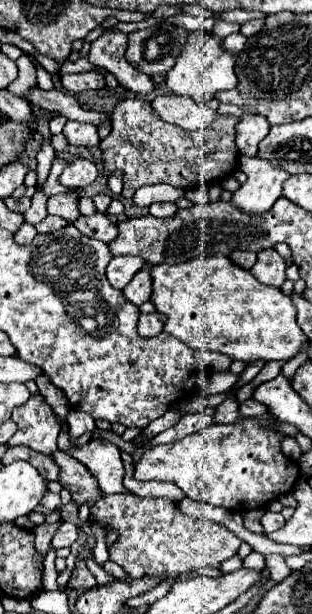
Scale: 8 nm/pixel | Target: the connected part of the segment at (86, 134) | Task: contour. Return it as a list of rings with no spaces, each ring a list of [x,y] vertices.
[[[67,120],[65,128],[63,128],[63,136],[67,138],[69,144],[85,146],[85,148],[93,148],[101,142],[95,126],[83,124],[83,122],[73,122],[73,120]]]

